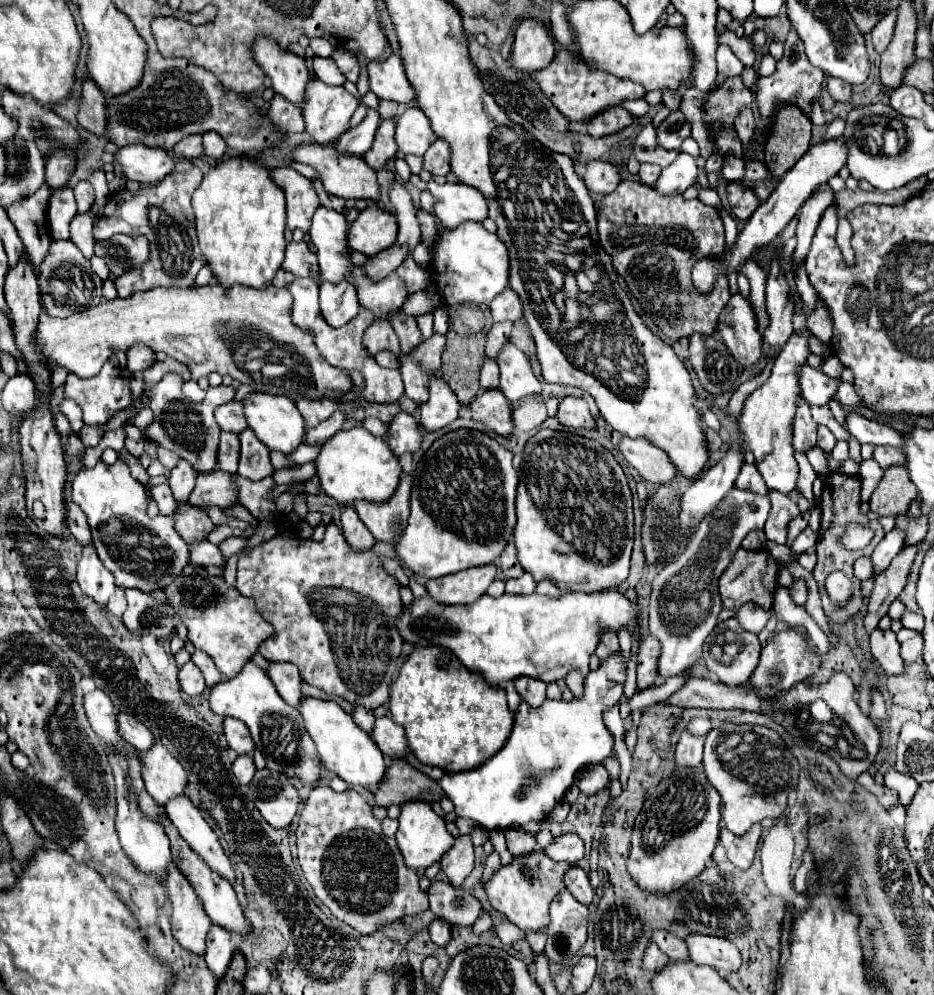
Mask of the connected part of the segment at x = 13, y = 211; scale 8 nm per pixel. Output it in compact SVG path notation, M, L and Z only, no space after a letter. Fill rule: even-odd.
M42 184L34 196L28 196L26 200L6 208L12 224L18 230L18 236L22 236L22 242L26 244L26 252L30 254L30 262L36 270L52 244L50 228L46 224L46 200L50 200L50 194L52 190L48 184Z

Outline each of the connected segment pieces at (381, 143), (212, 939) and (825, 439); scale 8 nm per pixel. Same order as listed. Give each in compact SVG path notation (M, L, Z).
M384 120L380 126L378 126L378 132L376 132L376 138L374 138L374 144L372 148L362 156L366 160L366 164L372 168L372 170L382 170L388 166L388 162L396 156L396 140L394 140L394 120Z
M212 924L210 936L206 940L204 960L206 960L210 972L214 972L216 978L224 976L224 972L228 970L232 954L234 954L234 946L232 946L230 932L226 932L226 928L218 928L216 924Z
M818 426L818 446L820 446L826 454L830 454L832 448L834 448L834 444L836 444L834 434L832 434L826 426Z

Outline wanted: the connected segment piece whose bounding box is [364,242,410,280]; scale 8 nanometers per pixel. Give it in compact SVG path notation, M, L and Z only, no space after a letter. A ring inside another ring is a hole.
M394 242L390 248L382 250L380 254L370 256L368 262L364 264L364 270L372 280L382 280L390 272L394 272L406 260L406 256L410 256L410 248L402 248L402 244Z

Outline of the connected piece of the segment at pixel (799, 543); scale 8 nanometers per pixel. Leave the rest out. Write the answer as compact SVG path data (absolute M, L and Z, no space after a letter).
M806 526L806 530L804 530L804 532L792 542L792 546L790 546L790 554L792 554L792 558L796 560L796 558L800 556L800 552L806 552L806 550L814 548L816 540L818 540L818 534L816 534L810 526Z

